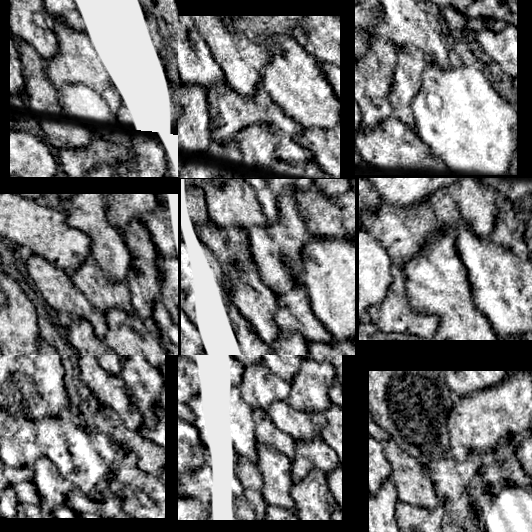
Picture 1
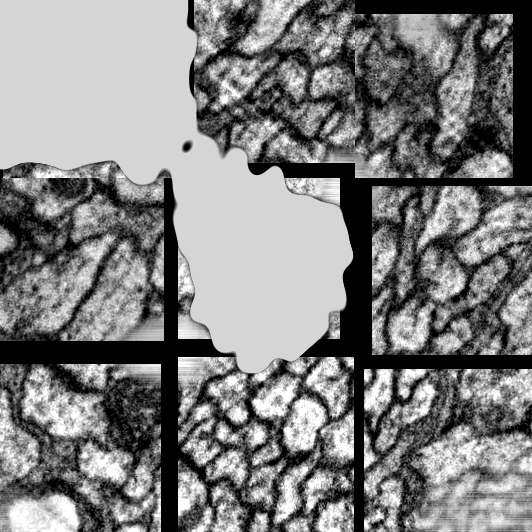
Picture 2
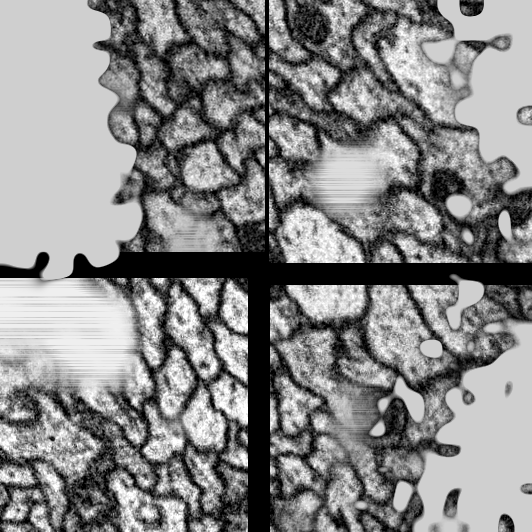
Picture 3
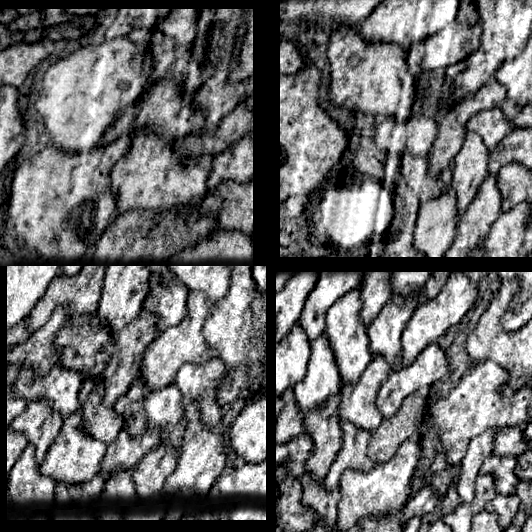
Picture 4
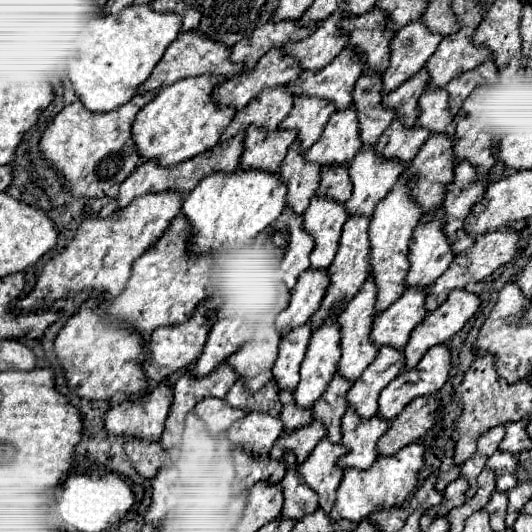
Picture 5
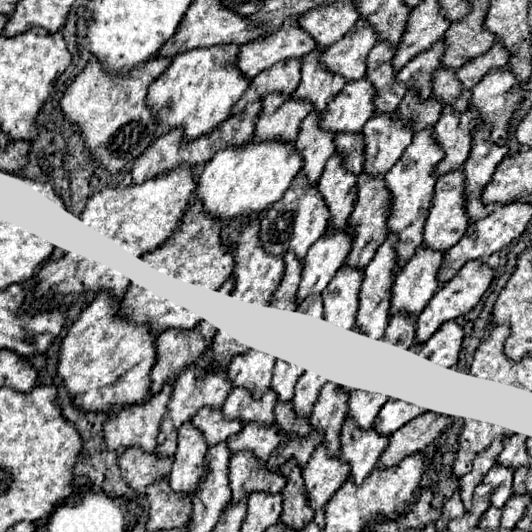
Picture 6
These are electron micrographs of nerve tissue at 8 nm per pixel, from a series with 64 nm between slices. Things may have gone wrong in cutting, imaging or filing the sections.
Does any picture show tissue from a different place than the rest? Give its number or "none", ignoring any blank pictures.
none

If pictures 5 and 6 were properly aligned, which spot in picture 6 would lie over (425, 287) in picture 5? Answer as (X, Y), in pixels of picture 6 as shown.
(434, 263)

